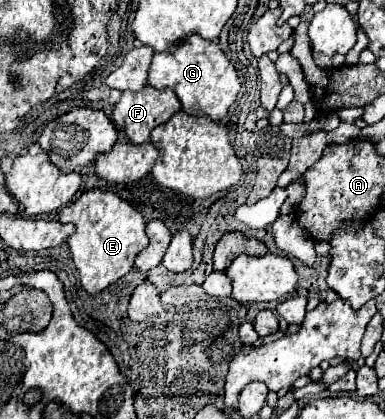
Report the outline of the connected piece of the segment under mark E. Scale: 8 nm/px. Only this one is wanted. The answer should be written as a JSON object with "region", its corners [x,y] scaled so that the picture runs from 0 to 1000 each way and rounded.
{"region":[[[223,456],[203,480],[161,494],[151,527],[192,532],[197,551],[177,570],[192,632],[203,637],[213,685],[244,704],[281,680],[322,661],[343,637],[353,609],[384,585],[384,561],[374,551],[374,523],[358,499],[332,480],[312,475],[281,456]]]}

